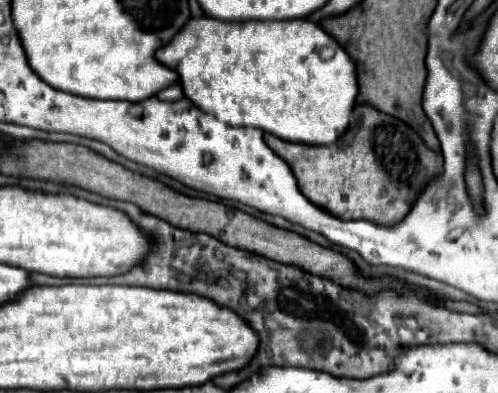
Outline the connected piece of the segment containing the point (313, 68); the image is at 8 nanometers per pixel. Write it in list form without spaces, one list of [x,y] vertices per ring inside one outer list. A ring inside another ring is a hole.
[[[198,16],[198,18],[190,18],[188,24],[184,24],[184,30],[180,30],[176,34],[176,38],[172,38],[166,46],[156,50],[156,60],[164,66],[168,66],[170,70],[176,70],[176,74],[180,74],[180,66],[182,66],[182,90],[184,96],[196,104],[200,110],[214,114],[216,118],[220,118],[222,122],[228,122],[230,126],[254,126],[260,128],[264,132],[276,134],[278,138],[284,138],[288,142],[304,142],[304,144],[332,144],[338,140],[338,136],[342,136],[350,126],[352,126],[352,108],[354,108],[354,100],[356,100],[356,66],[352,66],[350,56],[340,48],[340,44],[328,36],[320,26],[316,26],[314,22],[308,22],[304,18],[296,18],[296,20],[246,20],[246,22],[224,22],[224,20],[216,20],[210,16]],[[322,52],[334,52],[330,58],[324,58]]]

